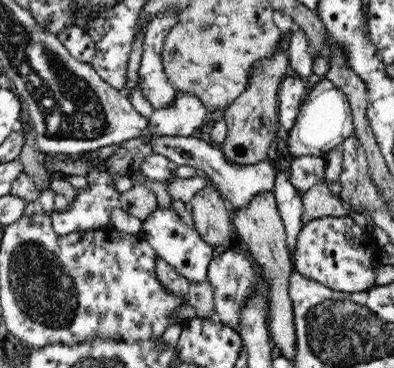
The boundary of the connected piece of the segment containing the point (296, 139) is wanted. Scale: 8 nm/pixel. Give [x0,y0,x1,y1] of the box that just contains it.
[288,79,357,157]

